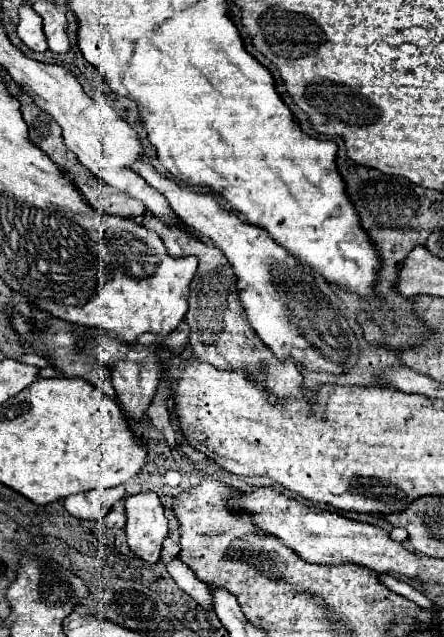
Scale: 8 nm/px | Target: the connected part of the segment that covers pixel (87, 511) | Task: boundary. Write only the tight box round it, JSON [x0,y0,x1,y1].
[65,485,125,521]

